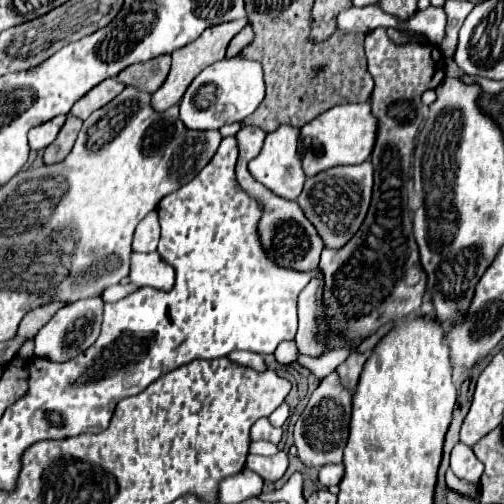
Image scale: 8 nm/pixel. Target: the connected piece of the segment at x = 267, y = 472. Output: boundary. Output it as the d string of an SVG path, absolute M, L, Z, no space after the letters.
M281 450L275 456L269 456L269 458L267 456L253 456L253 454L249 454L245 468L257 472L263 480L275 482L275 480L279 480L285 474L287 466L289 466L289 456L287 456L287 452Z

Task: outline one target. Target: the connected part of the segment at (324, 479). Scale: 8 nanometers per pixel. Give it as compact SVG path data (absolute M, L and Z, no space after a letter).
M329 464L329 466L323 466L319 470L319 482L329 488L329 486L335 486L339 484L339 480L343 478L343 464Z

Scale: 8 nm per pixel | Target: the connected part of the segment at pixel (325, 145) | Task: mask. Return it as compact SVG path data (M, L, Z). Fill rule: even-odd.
M343 104L335 106L309 124L301 128L303 136L311 136L313 146L303 156L303 168L307 176L315 176L327 168L339 166L339 164L361 164L365 162L375 146L375 132L377 132L377 120L371 116L371 104Z

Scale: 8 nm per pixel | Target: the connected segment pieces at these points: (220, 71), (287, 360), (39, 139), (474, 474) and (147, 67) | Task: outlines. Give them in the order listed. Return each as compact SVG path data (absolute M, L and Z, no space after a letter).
M241 56L223 58L207 66L187 88L185 96L181 98L181 120L191 130L217 130L225 124L241 122L249 114L257 110L257 106L265 98L265 82L263 70L259 62L245 60Z
M293 340L281 342L281 344L277 346L277 350L273 352L273 356L275 356L275 360L277 360L279 364L283 364L283 366L297 362L297 346L295 346L295 342L293 342Z
M55 116L53 120L37 126L37 128L31 128L29 132L29 146L33 150L43 150L47 148L59 134L61 126L65 124L65 116Z
M459 442L451 452L451 470L455 472L455 476L467 482L479 482L483 474L483 464L477 460L469 446L463 446Z
M159 56L155 60L139 62L139 64L133 64L131 68L125 68L125 72L117 76L117 80L127 86L133 84L139 90L155 92L163 86L169 74L169 68L171 68L171 56Z

